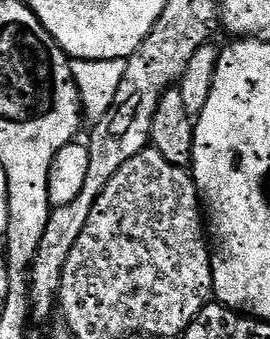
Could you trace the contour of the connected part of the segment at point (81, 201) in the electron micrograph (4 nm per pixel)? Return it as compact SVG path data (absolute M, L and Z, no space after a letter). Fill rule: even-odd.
M97 124L90 129L91 161L89 162L89 174L85 177L85 186L81 186L81 194L73 200L69 206L56 208L52 211L49 226L45 226L45 238L41 238L39 254L31 264L29 279L31 281L31 315L37 321L47 320L54 312L57 312L57 301L59 300L59 287L65 270L65 262L77 242L81 238L81 230L85 230L85 222L89 222L89 214L97 202L97 198L105 190L105 186L133 158L138 152L148 147L143 136L115 136L119 128L101 128Z

